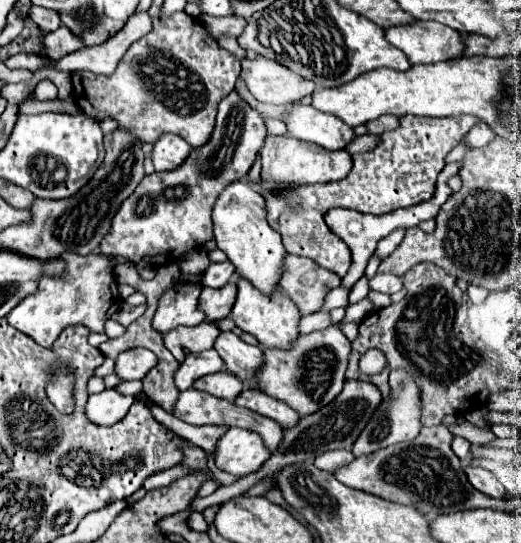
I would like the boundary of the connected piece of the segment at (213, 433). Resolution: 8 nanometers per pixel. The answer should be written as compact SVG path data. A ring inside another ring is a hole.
M148 402L154 418L160 422L160 424L166 424L170 430L174 430L178 436L186 438L188 442L192 442L194 446L202 448L208 456L214 454L216 450L216 444L218 440L228 432L228 426L190 426L178 418L174 418L172 414L168 414L166 410L158 408L156 404Z

